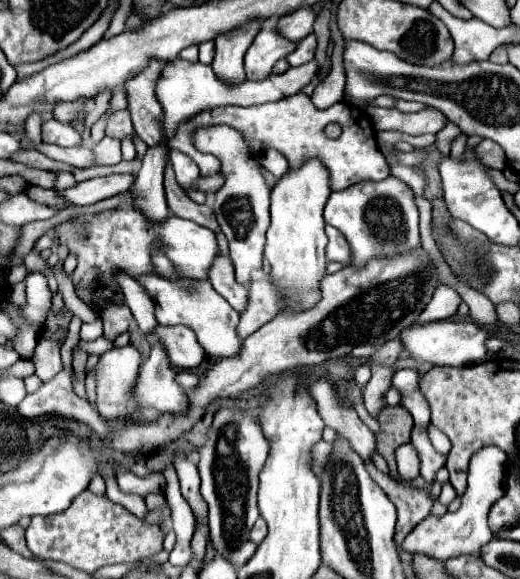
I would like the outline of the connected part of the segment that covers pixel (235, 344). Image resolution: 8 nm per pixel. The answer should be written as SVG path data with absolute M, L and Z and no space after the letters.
M141 276L137 282L151 294L155 302L155 316L157 322L163 326L187 326L197 334L199 344L203 350L213 358L227 358L235 356L241 350L241 338L237 336L237 322L239 312L229 306L229 302L219 296L209 280L191 280L187 278L187 288L179 288L179 284L171 284L171 280L155 278L155 276Z

